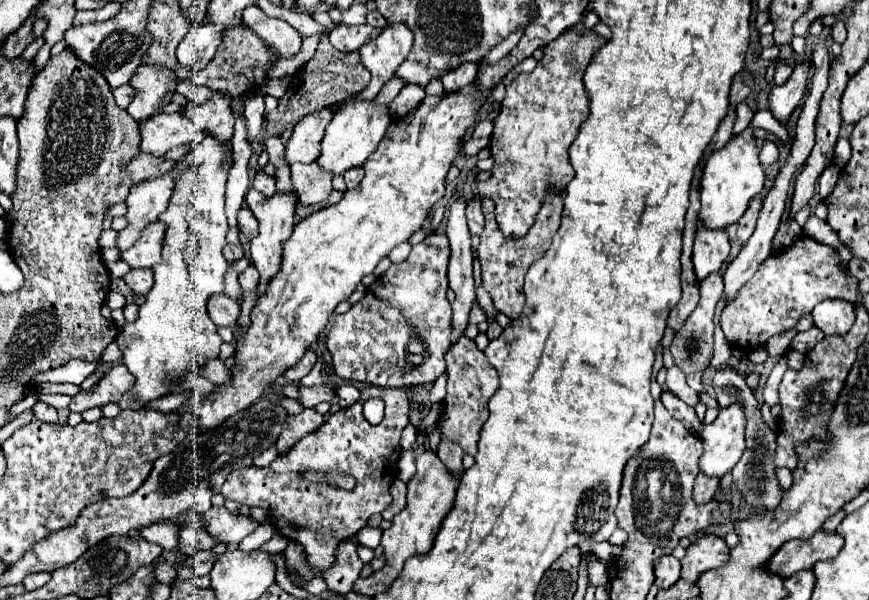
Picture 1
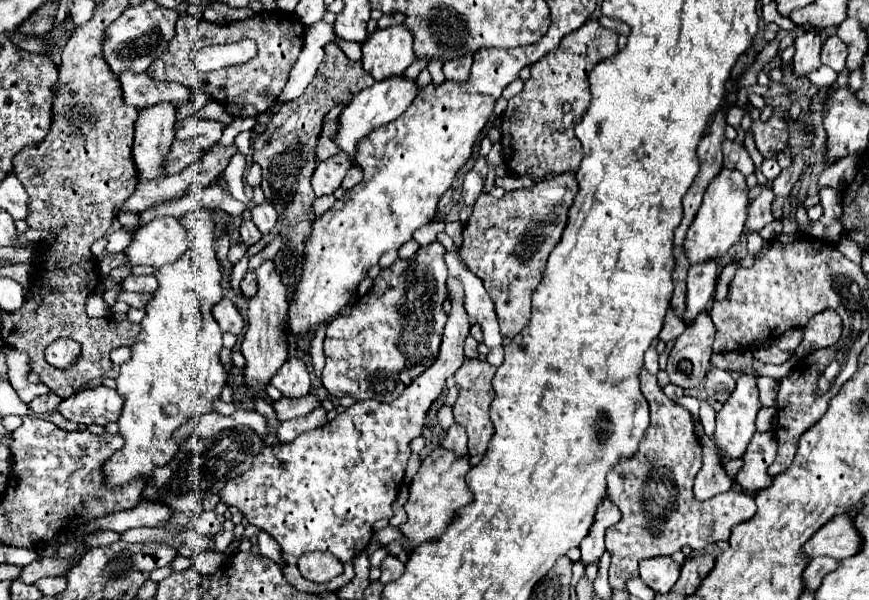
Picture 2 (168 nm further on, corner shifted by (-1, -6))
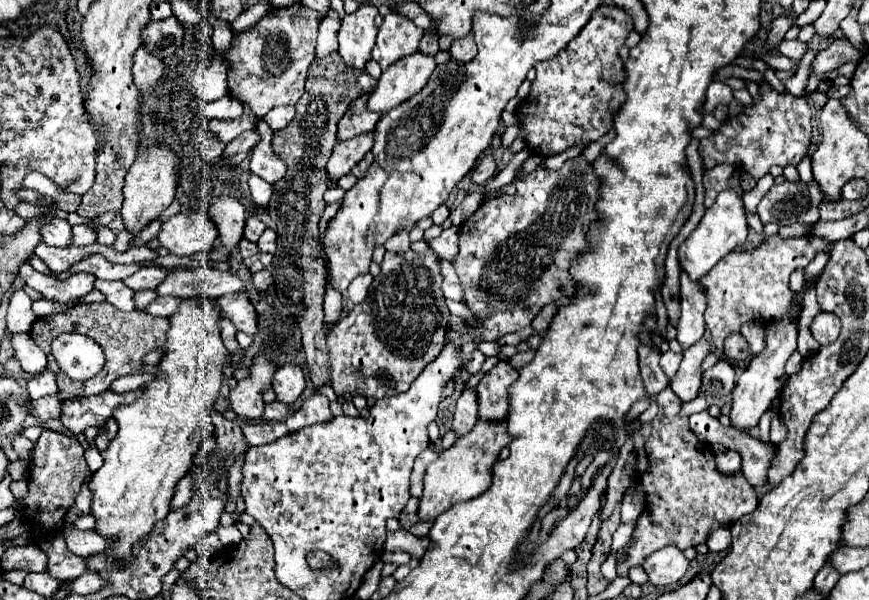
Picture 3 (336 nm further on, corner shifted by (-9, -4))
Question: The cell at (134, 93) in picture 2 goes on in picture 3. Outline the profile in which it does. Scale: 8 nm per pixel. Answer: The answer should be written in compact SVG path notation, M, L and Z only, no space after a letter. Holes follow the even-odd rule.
M139 47L133 55L133 83L141 91L149 91L163 75L163 61L151 55L145 47Z

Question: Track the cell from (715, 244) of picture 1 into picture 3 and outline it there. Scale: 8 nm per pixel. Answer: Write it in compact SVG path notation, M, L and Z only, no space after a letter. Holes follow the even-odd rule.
M681 273L681 317L677 321L677 343L685 351L687 347L695 345L703 333L705 333L705 321L703 321L703 311L705 311L705 295L701 287L687 277L687 273Z

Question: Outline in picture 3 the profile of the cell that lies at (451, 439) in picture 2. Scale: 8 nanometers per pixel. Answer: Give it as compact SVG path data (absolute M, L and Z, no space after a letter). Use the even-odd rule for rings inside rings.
M465 387L457 399L457 409L453 415L453 431L457 435L467 435L477 423L477 395L475 387Z

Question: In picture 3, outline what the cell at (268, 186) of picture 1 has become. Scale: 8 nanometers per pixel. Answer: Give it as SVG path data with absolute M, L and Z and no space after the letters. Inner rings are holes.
M265 229L265 233L257 241L257 247L263 253L275 253L275 241L277 241L277 233L273 229Z

